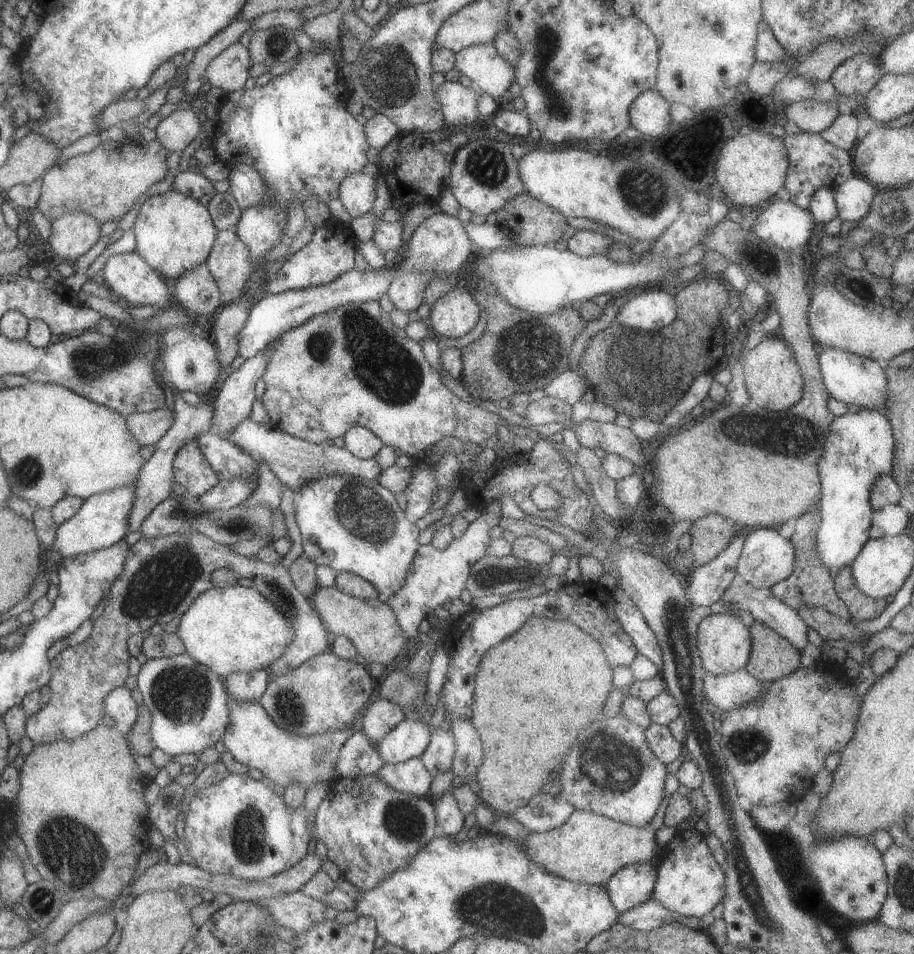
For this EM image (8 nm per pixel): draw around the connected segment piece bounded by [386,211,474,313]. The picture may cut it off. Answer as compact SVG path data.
M435 212L415 228L407 241L407 252L401 264L394 264L394 277L387 289L387 296L396 310L415 311L423 302L423 293L429 281L441 280L441 276L451 276L474 254L471 240L462 222L457 217Z

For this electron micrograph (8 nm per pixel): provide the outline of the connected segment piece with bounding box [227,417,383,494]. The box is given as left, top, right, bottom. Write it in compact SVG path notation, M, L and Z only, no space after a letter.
M247 417L240 422L230 433L227 439L235 443L244 453L249 453L256 463L265 461L271 472L280 480L283 486L289 488L294 494L305 484L318 478L329 475L347 475L359 477L365 480L376 480L383 470L371 459L358 459L353 456L344 446L320 445L310 443L303 439L296 439L290 434L279 429L274 429L269 424L256 423Z

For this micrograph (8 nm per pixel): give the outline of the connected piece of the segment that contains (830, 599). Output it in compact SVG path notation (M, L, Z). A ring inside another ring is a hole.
M819 503L812 504L802 515L793 519L793 533L788 539L794 548L794 567L791 574L770 587L773 596L783 604L796 609L798 603L809 607L821 607L827 612L849 620L851 618L845 603L836 595L833 574L821 562L816 551L816 532L820 523Z

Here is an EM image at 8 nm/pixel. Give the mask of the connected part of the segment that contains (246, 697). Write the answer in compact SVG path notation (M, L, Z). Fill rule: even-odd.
M265 668L248 673L229 673L222 679L229 698L239 702L259 702L270 676Z

